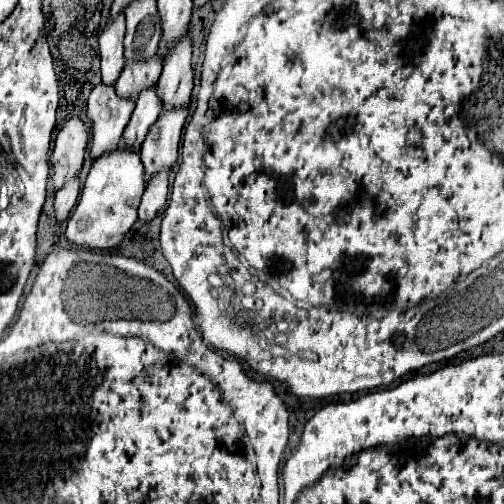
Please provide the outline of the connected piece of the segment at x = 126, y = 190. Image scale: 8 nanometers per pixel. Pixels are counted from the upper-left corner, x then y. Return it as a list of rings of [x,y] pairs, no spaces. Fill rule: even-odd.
[[[121,144],[117,150],[103,152],[103,156],[93,162],[85,186],[81,190],[77,208],[67,222],[65,236],[69,238],[69,242],[91,250],[115,248],[137,220],[141,192],[145,190],[143,176],[145,168],[139,152],[129,150],[125,144]]]

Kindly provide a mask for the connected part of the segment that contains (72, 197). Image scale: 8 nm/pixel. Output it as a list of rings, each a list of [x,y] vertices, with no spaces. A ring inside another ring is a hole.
[[[75,176],[73,180],[67,180],[63,188],[55,194],[55,214],[59,222],[69,218],[69,212],[75,206],[77,196],[79,196],[79,176]]]

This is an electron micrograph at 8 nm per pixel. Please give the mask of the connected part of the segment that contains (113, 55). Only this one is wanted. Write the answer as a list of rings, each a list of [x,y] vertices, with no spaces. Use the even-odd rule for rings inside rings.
[[[125,12],[117,16],[109,16],[107,24],[99,34],[99,58],[101,58],[101,74],[105,84],[115,84],[121,74],[123,58],[123,38],[125,38]]]

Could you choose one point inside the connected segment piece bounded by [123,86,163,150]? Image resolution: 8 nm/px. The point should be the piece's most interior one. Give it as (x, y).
(149, 105)

